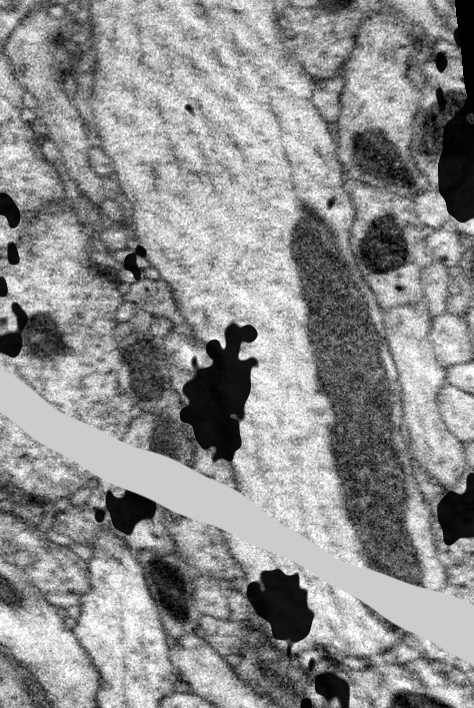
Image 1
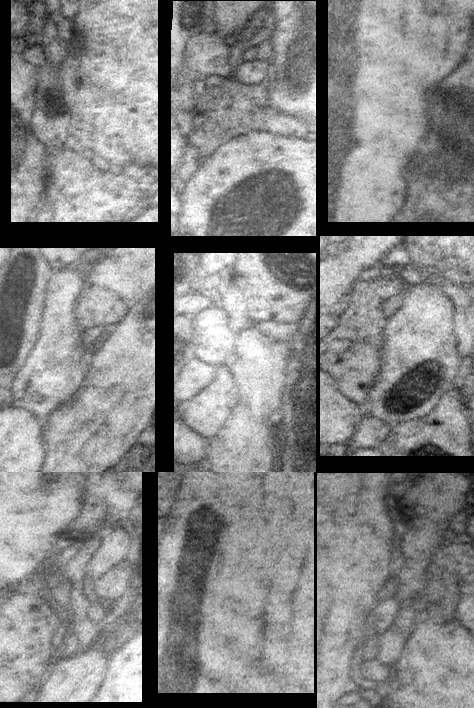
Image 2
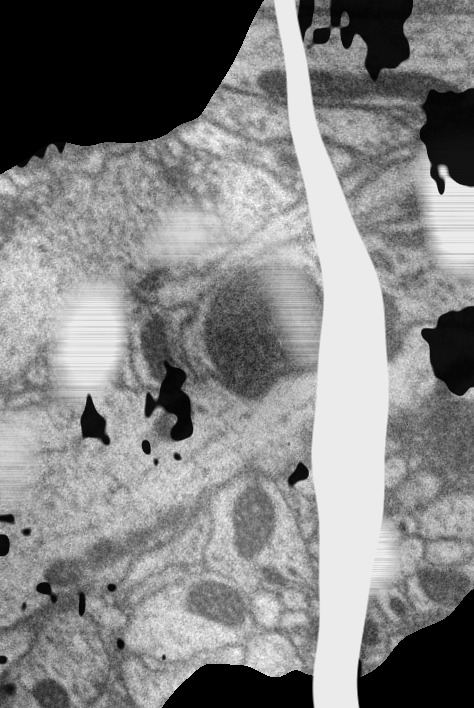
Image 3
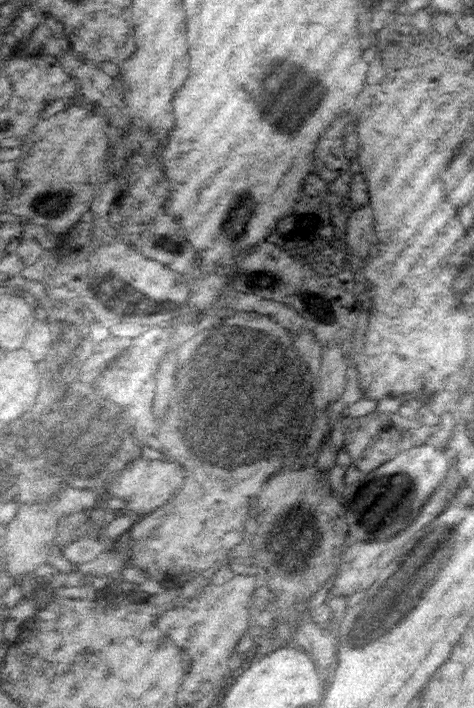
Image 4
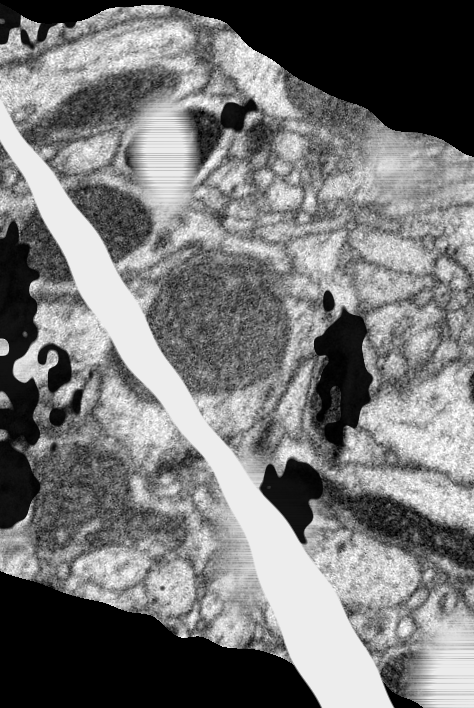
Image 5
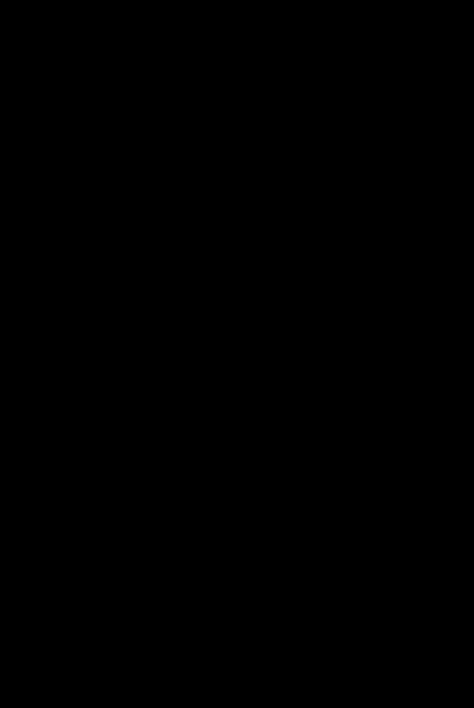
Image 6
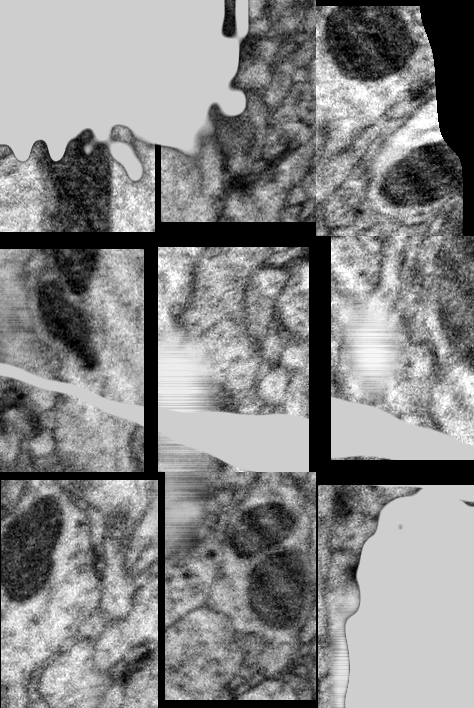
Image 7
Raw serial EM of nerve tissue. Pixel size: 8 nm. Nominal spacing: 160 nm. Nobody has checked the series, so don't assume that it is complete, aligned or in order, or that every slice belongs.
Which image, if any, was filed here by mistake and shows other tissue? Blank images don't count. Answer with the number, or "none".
none

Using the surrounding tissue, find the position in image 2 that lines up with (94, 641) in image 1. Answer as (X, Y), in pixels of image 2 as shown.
(94, 351)

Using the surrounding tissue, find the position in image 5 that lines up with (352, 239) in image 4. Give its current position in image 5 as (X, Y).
(414, 273)

